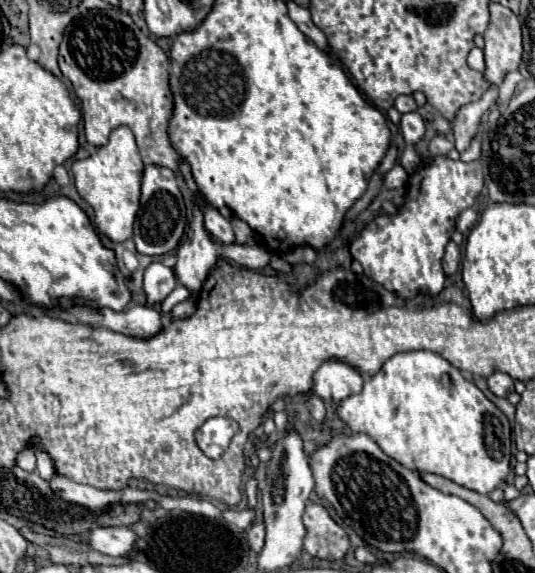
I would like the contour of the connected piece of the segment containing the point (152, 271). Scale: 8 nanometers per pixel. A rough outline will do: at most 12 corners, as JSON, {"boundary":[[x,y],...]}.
{"boundary":[[154,262],[144,272],[150,304],[178,286],[174,268]]}

